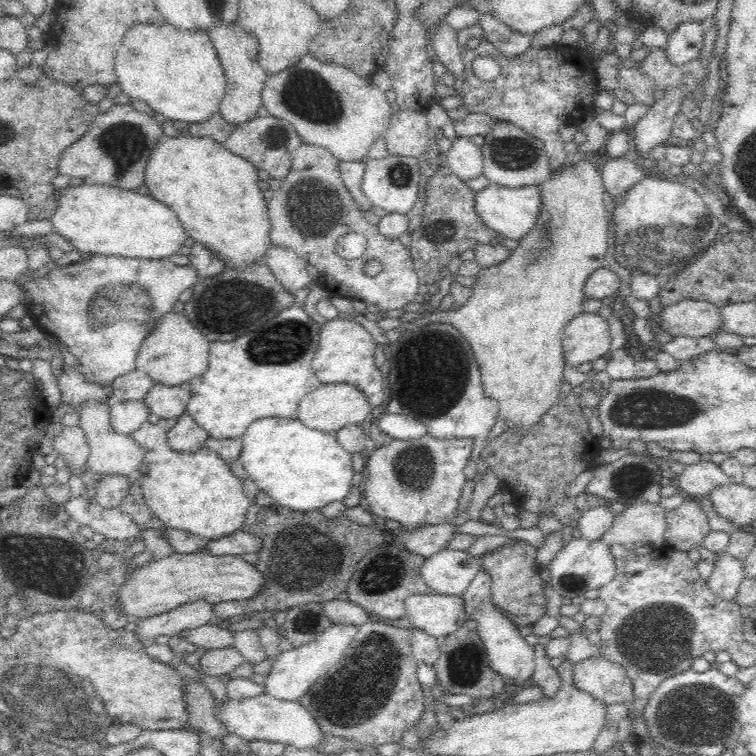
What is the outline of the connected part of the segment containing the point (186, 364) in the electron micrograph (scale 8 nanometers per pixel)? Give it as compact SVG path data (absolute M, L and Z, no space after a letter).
M165 312L144 337L135 360L135 368L146 372L153 383L178 386L188 383L194 377L201 377L209 365L209 344L211 342L187 319L187 316Z

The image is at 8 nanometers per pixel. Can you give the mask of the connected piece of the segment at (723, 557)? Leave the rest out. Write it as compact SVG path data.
M724 550L716 553L713 570L706 581L718 598L733 600L744 577L743 561L730 556Z

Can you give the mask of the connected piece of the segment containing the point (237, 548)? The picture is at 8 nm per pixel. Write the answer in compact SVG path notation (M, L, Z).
M239 530L228 536L207 540L204 544L214 556L242 556L242 554L257 553L261 549L262 539L256 535Z

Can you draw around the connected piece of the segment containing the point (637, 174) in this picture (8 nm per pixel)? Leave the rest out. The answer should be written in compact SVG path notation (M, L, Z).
M630 155L610 158L610 160L605 160L603 164L601 176L604 187L616 201L616 206L622 202L624 193L628 192L632 186L636 186L648 173Z

